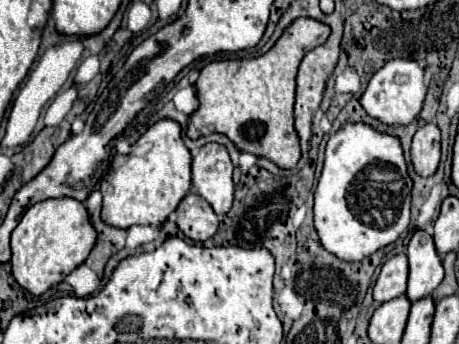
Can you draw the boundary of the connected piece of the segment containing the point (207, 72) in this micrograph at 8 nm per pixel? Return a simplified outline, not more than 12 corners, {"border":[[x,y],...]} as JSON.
{"border":[[295,19],[261,57],[207,63],[187,137],[223,133],[293,169],[297,67],[327,25]]}

